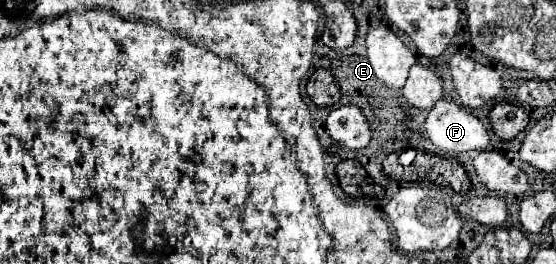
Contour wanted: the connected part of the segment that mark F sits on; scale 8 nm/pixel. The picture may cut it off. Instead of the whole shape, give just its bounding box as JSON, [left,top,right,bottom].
[425,105,491,155]

